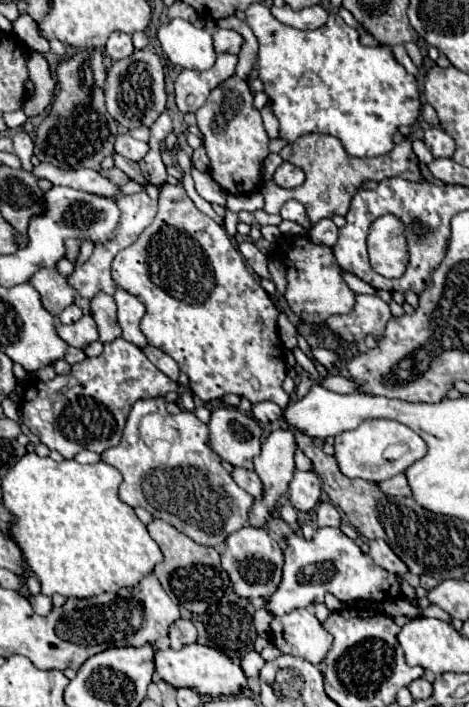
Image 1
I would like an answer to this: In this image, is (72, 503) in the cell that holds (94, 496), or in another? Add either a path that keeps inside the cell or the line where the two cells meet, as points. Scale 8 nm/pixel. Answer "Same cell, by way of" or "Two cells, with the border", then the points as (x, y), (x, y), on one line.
Same cell, by way of (82, 497)

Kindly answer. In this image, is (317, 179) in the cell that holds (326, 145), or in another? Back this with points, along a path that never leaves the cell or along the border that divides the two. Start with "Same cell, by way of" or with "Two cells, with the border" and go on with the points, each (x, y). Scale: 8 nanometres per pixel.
Same cell, by way of (316, 174)

